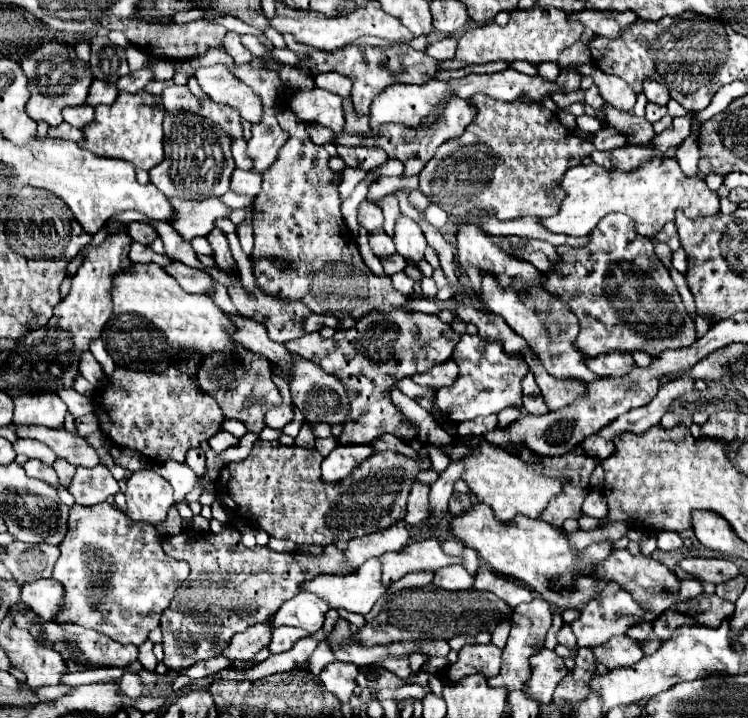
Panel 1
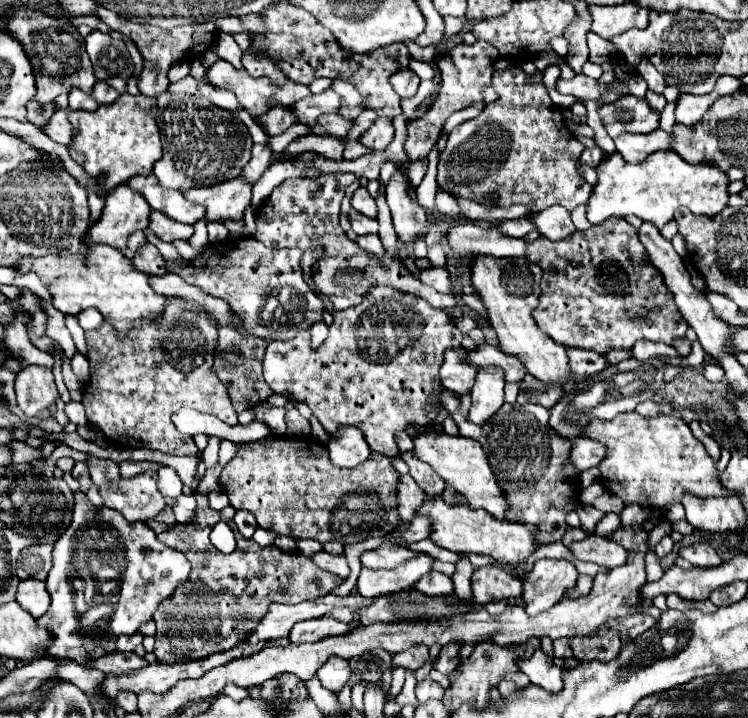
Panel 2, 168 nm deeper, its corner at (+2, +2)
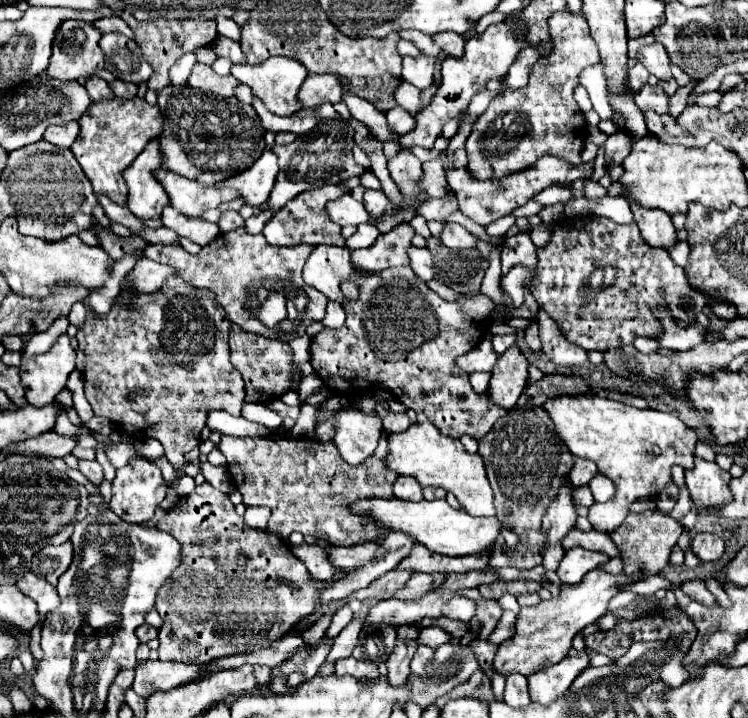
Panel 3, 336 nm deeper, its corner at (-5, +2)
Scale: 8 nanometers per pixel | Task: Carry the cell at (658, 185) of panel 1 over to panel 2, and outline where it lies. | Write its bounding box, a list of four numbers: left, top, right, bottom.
[586,152,728,230]

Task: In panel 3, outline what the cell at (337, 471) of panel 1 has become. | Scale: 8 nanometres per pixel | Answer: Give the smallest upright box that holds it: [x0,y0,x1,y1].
[335,408,383,464]

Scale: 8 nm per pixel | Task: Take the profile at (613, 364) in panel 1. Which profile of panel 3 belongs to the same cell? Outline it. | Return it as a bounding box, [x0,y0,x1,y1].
[537,310,589,366]

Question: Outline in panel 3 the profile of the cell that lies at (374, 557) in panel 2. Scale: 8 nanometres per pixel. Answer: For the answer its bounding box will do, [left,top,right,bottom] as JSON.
[327,542,375,570]

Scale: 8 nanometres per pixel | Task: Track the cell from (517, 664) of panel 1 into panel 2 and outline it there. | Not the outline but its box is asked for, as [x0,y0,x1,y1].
[524,560,578,616]

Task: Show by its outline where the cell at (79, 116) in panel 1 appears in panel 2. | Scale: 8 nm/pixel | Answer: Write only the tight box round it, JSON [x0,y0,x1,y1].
[68,88,98,112]

